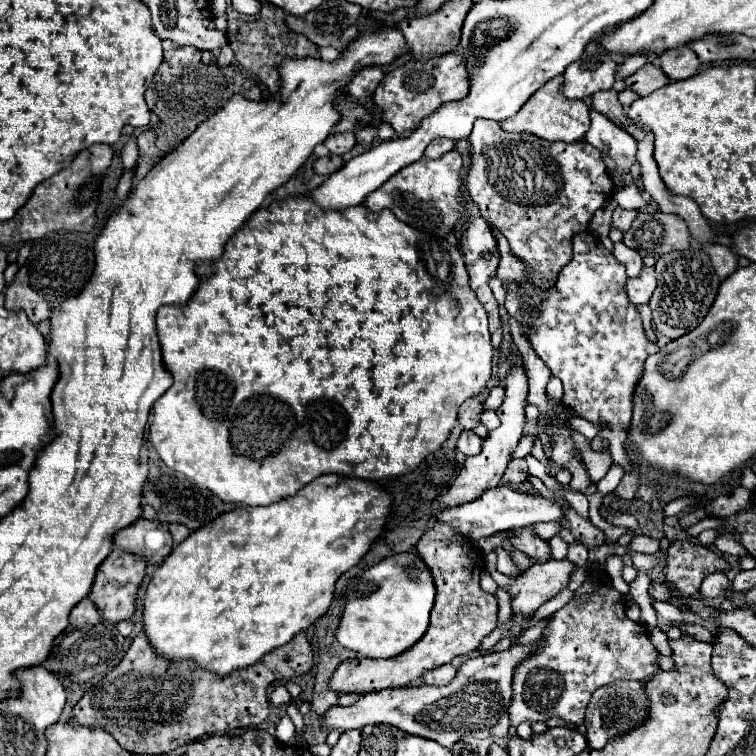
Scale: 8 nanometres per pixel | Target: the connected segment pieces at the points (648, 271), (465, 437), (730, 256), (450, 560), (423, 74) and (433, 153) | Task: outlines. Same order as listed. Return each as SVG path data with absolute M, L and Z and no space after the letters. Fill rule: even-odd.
M645 266L637 278L627 280L627 296L629 296L629 300L635 306L637 304L647 304L651 300L651 292L655 292L655 284L657 284L655 268Z
M465 430L459 440L457 440L457 450L463 452L465 456L473 456L473 454L479 454L481 452L481 438L475 434L475 432L469 432Z
M713 244L711 248L707 248L707 252L713 260L713 266L715 266L715 272L719 274L719 278L727 278L737 270L739 256L735 256L735 252L731 252L731 248L721 246L721 244Z
M445 524L429 528L417 544L417 550L425 564L431 568L437 586L437 598L431 612L431 624L423 638L407 652L387 660L375 658L351 658L337 666L329 680L329 688L337 694L365 694L385 688L405 688L417 684L425 670L449 664L455 656L471 654L479 648L481 640L497 626L497 598L483 594L479 586L479 574L483 570L483 556L465 544L463 536ZM469 554L477 554L477 560Z
M443 54L443 56L433 56L427 62L409 60L399 68L387 72L383 82L377 86L373 94L373 102L381 110L383 122L391 124L399 136L409 136L419 126L419 120L423 120L423 116L435 112L439 104L451 100L463 100L467 92L469 92L469 78L463 64L463 56Z
M435 138L435 140L427 146L427 150L425 150L425 158L429 158L429 160L441 158L441 156L443 156L445 152L449 152L449 150L453 150L453 142L451 142L451 140Z

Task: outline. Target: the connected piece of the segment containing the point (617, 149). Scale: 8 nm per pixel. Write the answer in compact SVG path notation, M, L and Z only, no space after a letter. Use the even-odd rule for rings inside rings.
M595 110L591 112L591 128L585 134L585 140L609 154L615 162L615 168L611 170L613 190L623 190L625 184L621 184L621 178L629 174L631 166L637 162L637 140Z

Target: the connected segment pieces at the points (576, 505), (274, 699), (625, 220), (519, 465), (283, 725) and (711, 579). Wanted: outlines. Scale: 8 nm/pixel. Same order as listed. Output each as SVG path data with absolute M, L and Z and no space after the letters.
M558 490L576 512L589 520L589 503L586 496L581 493L570 492L569 490Z
M279 684L279 686L271 692L271 706L275 706L275 708L283 708L283 706L287 706L289 702L291 702L291 696L289 696L287 688L285 688L283 684Z
M615 208L613 220L611 220L611 228L617 228L621 232L627 232L631 228L631 222L633 222L635 216L637 216L637 210L621 210L621 208Z
M513 458L503 474L503 482L505 484L521 484L527 480L527 462L525 458Z
M285 714L281 718L281 722L277 724L277 740L283 744L289 744L293 740L293 736L295 736L295 726L291 724L291 718Z
M715 572L711 576L707 576L699 588L699 594L703 598L717 598L721 596L725 590L729 588L729 578L725 576L725 572Z

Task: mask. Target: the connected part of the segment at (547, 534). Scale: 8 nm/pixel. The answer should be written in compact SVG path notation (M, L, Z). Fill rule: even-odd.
M543 522L543 524L533 524L531 526L533 532L541 538L541 540L549 540L551 536L555 536L561 530L559 522Z

